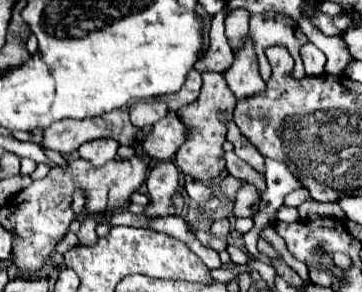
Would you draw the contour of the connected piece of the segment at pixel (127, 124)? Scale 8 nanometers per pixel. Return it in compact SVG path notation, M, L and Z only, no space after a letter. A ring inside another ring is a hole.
M130 107L116 109L108 115L100 117L86 117L86 119L64 119L52 123L48 131L44 131L42 145L48 149L56 149L64 155L74 153L82 143L110 137L116 139L120 145L134 147L138 135L138 127L130 121Z

